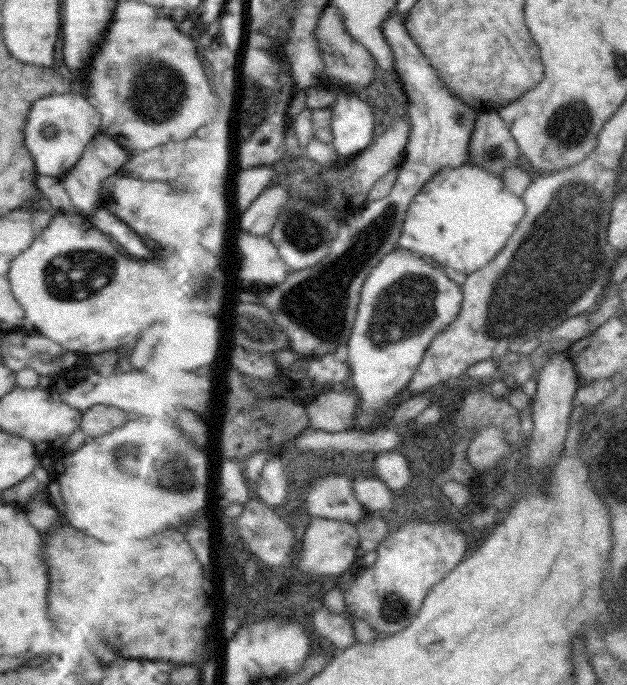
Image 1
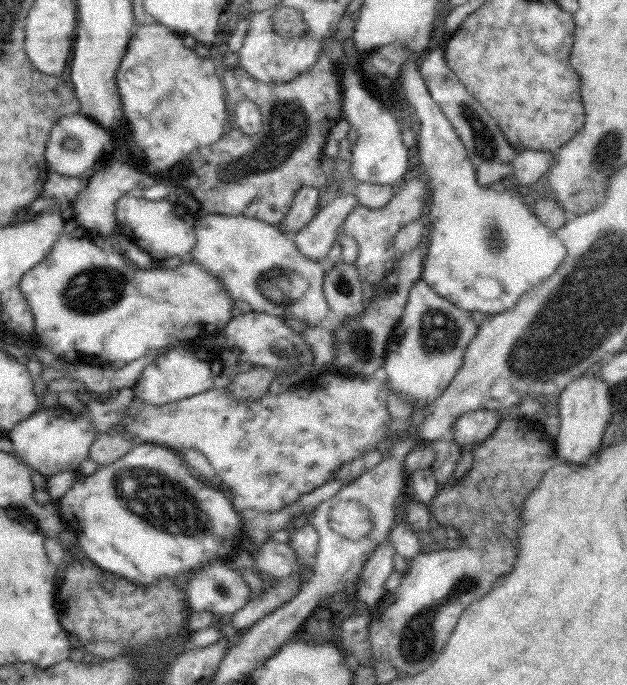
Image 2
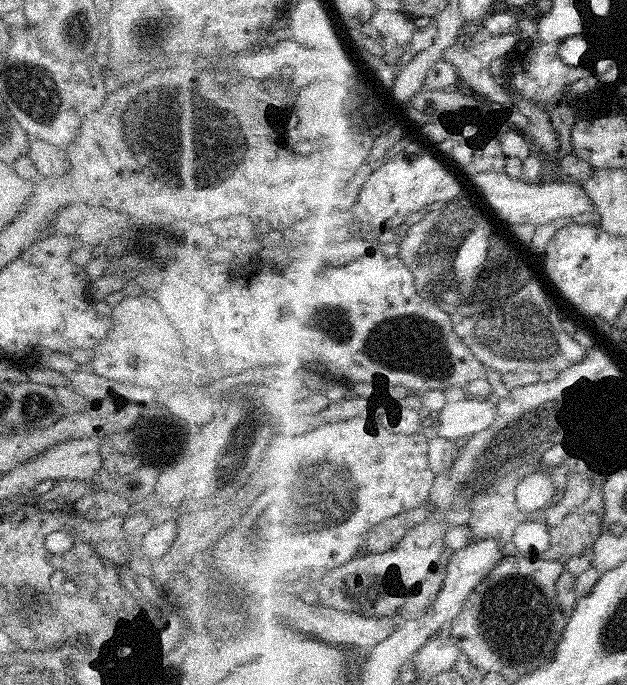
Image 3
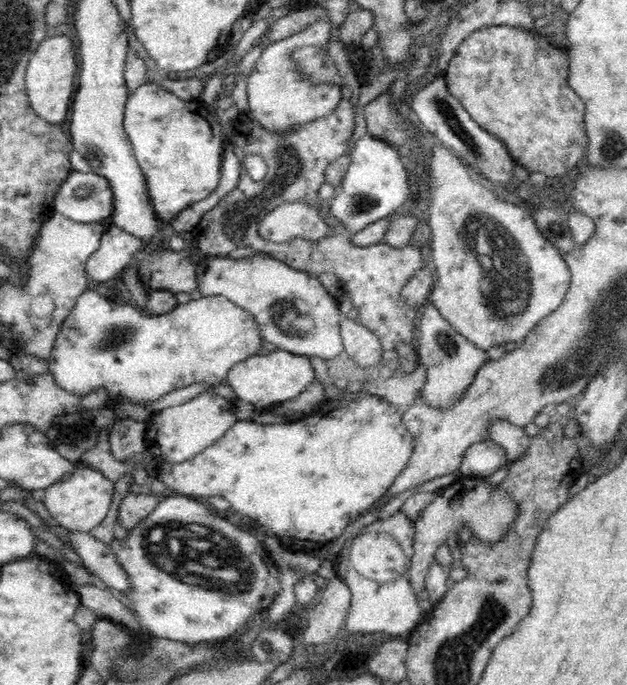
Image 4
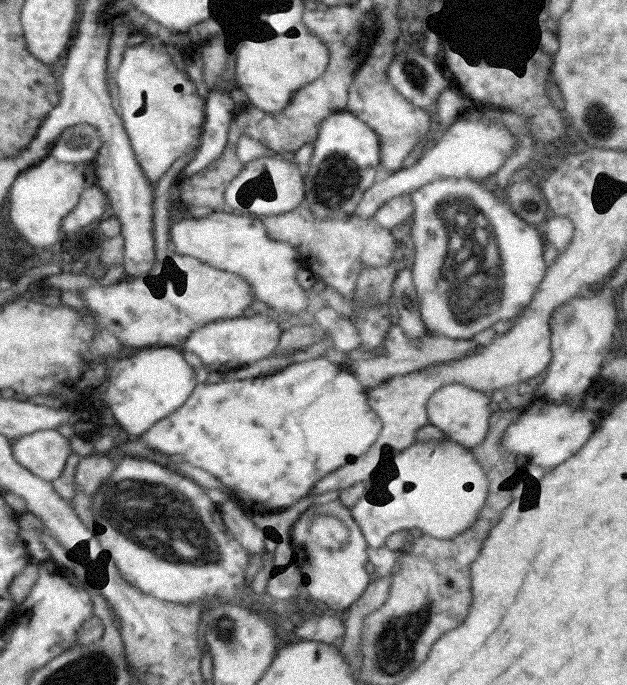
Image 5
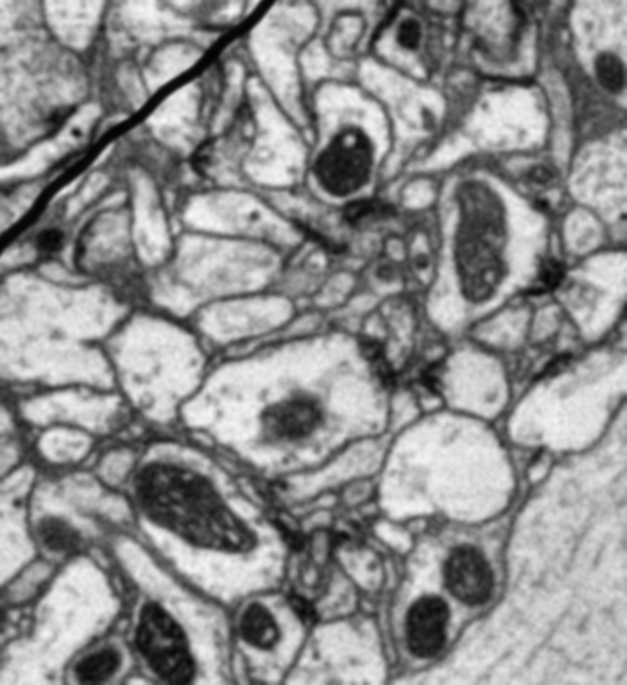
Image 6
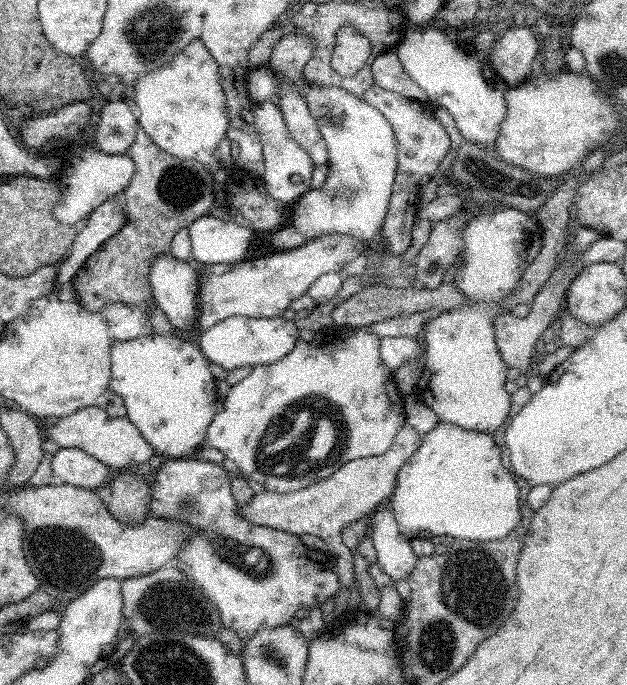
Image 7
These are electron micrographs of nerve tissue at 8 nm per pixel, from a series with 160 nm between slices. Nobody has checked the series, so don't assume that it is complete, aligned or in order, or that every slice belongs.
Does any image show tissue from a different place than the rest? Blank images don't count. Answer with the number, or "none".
3

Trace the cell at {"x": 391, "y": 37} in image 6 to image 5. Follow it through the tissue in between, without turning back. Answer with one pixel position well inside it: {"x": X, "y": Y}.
{"x": 418, "y": 79}

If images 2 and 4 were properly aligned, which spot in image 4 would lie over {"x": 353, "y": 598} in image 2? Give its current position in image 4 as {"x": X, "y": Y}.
{"x": 383, "y": 632}

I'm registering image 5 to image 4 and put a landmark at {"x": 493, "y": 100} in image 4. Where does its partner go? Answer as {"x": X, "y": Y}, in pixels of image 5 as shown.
{"x": 479, "y": 82}

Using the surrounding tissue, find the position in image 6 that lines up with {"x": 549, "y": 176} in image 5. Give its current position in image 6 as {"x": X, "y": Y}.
{"x": 562, "y": 151}

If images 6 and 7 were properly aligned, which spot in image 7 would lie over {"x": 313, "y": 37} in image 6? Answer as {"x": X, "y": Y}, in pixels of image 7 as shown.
{"x": 323, "y": 60}

